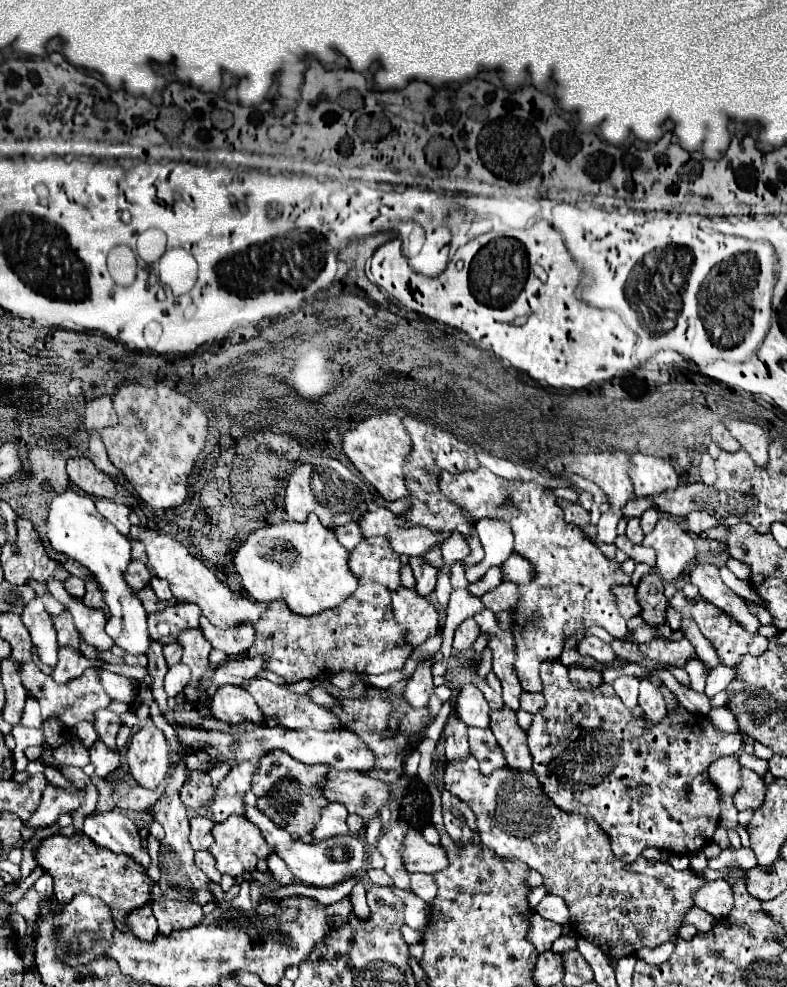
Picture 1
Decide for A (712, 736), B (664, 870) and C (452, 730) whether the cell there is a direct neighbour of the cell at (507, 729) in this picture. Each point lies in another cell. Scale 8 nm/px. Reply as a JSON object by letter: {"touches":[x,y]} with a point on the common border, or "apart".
{"A":{"touches":[529,750]},"B":{"touches":[517,769]},"C":"apart"}

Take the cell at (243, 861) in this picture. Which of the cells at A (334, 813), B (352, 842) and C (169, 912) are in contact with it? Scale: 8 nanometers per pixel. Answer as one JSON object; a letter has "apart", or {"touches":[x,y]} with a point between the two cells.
{"A":"apart","B":{"touches":[261,833]},"C":"apart"}

